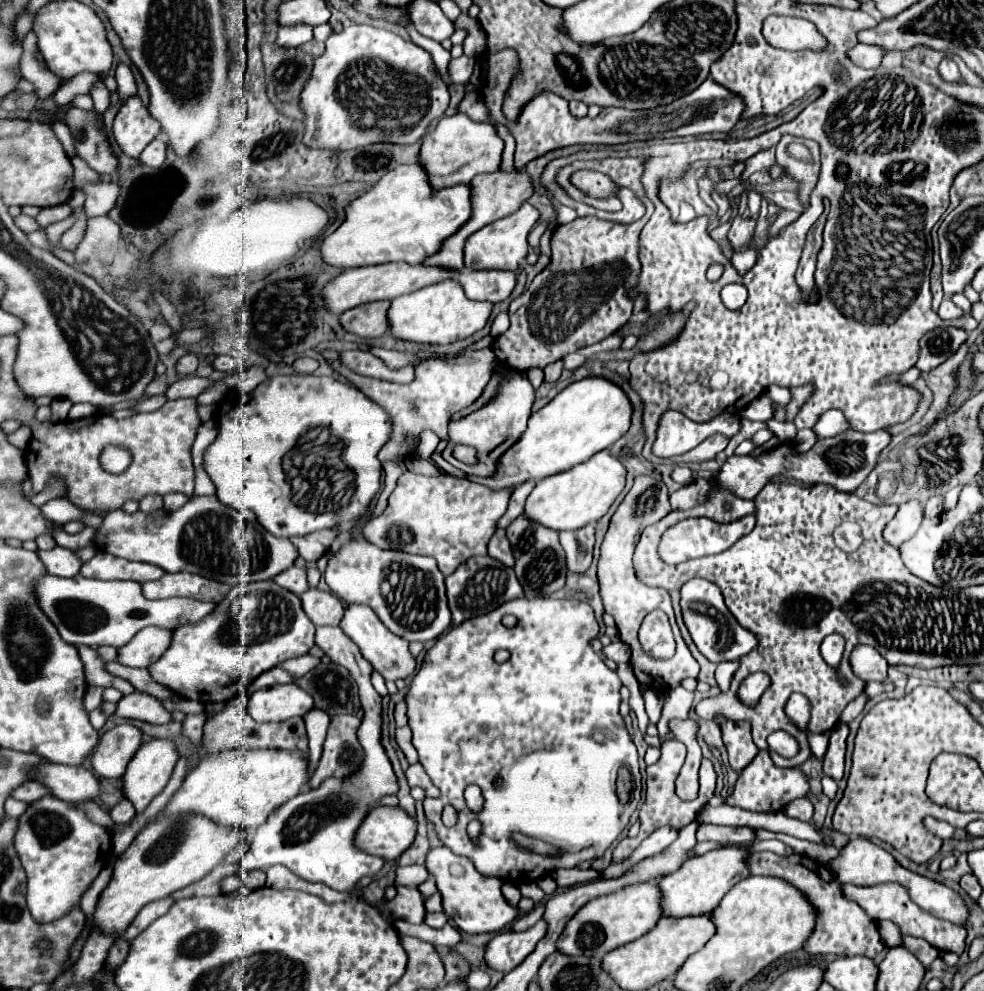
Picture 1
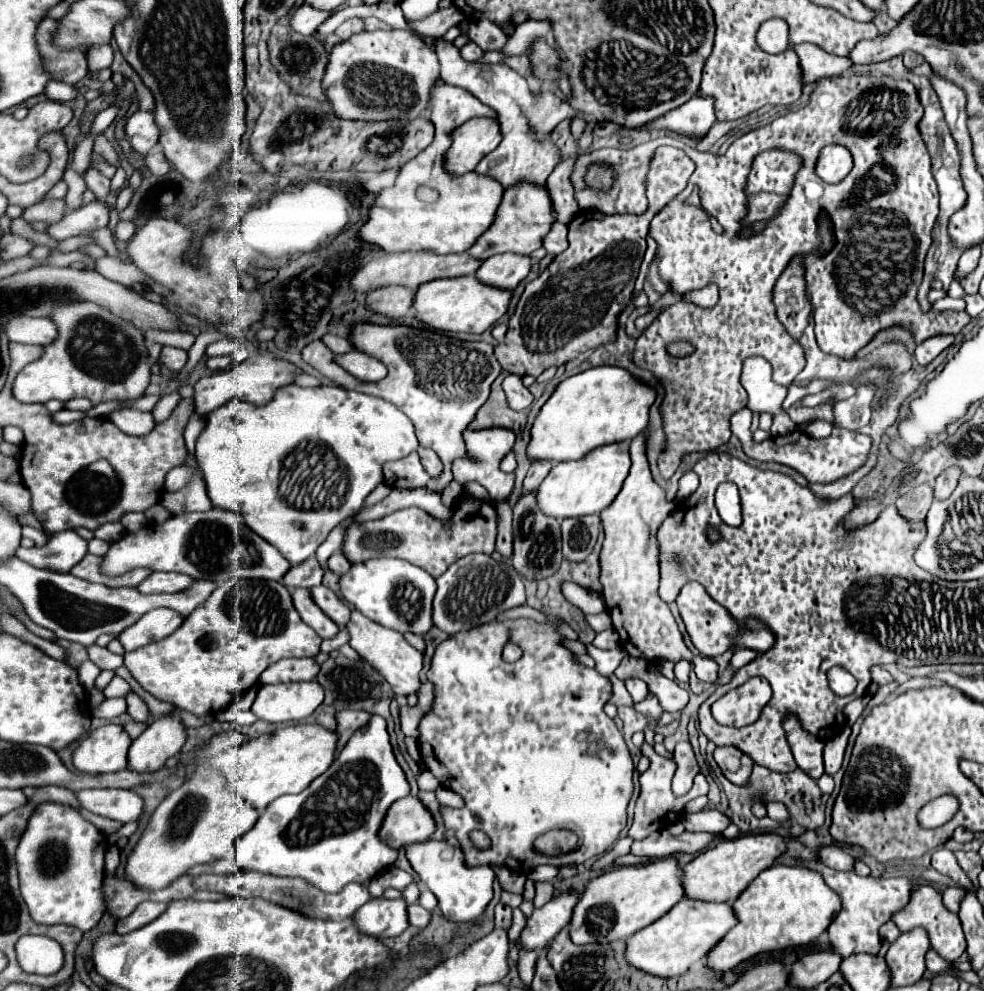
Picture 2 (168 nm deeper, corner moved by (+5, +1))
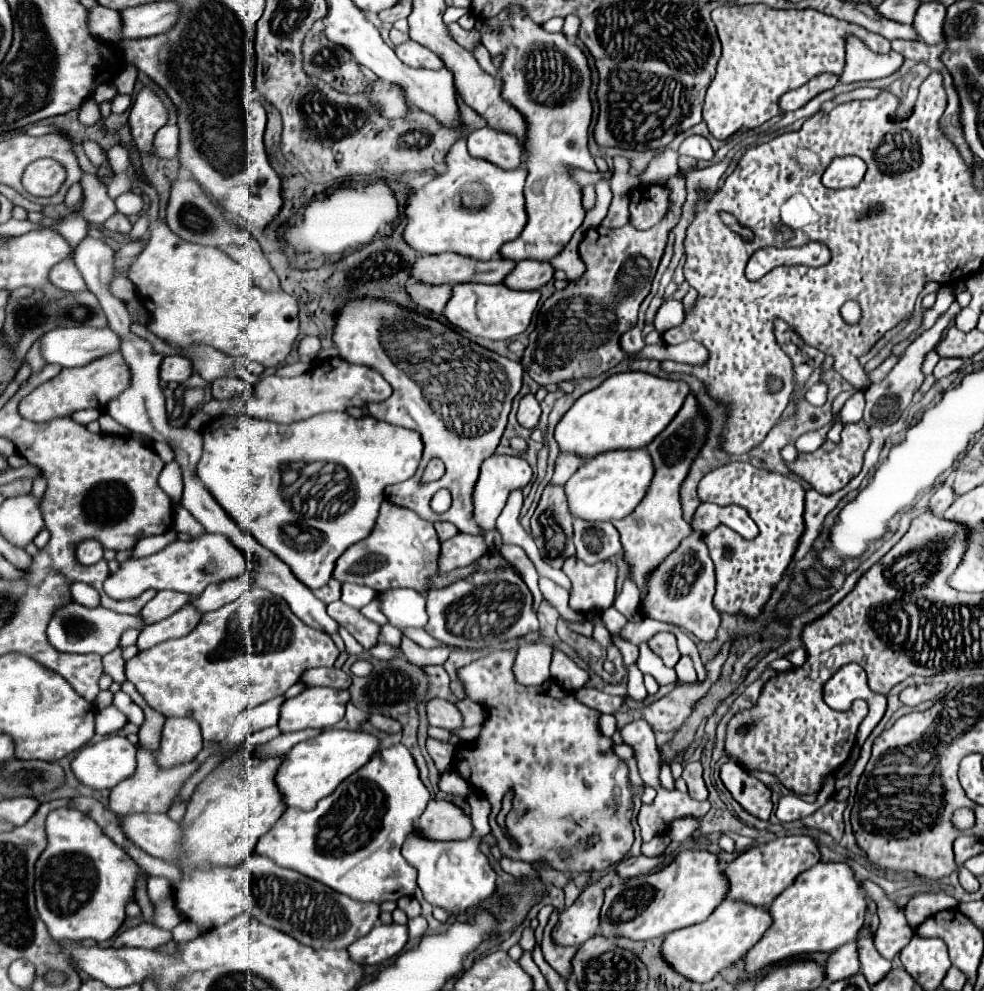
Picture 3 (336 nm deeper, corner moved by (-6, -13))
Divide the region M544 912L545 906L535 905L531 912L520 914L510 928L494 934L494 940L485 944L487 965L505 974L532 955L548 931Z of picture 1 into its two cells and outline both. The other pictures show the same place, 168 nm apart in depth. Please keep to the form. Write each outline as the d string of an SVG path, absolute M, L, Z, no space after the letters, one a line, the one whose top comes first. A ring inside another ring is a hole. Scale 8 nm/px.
M535 905L531 912L520 914L514 923L511 924L510 928L515 932L522 932L528 930L531 926L536 924L538 920L543 919L545 912L545 906Z
M545 919L538 920L536 924L522 932L507 928L494 934L492 942L485 944L485 962L487 965L501 973L510 972L521 964L528 955L532 955L548 931Z

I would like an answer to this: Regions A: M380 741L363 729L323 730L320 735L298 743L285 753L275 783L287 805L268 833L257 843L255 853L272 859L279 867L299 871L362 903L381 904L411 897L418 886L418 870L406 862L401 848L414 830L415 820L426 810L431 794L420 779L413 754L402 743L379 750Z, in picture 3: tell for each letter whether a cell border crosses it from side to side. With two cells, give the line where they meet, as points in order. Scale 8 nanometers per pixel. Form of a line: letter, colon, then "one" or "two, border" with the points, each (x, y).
A: two, border (379, 751), (311, 809), (304, 810), (295, 806), (287, 807)

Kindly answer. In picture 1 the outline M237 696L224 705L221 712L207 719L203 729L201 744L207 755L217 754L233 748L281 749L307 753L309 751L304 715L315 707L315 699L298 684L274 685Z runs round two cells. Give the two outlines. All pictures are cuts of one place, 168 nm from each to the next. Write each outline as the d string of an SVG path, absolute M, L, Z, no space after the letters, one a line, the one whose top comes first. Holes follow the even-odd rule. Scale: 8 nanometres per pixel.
M298 684L274 685L250 693L247 710L260 723L285 722L293 717L304 717L315 707L315 699Z
M237 696L224 705L221 712L215 713L213 718L207 719L203 729L201 744L207 755L217 754L233 748L249 749L281 749L307 753L309 751L307 730L303 717L293 717L285 722L260 723L250 716L248 698Z

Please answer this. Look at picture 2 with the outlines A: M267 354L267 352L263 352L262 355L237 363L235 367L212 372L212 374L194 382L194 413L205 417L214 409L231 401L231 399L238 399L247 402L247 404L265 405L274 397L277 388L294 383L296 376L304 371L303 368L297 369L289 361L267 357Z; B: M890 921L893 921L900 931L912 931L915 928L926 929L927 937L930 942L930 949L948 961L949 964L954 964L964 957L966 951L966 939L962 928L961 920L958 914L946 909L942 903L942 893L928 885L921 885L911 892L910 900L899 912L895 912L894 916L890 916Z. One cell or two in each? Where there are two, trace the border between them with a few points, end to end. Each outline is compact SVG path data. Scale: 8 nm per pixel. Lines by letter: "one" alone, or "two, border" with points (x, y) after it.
A: one
B: one

